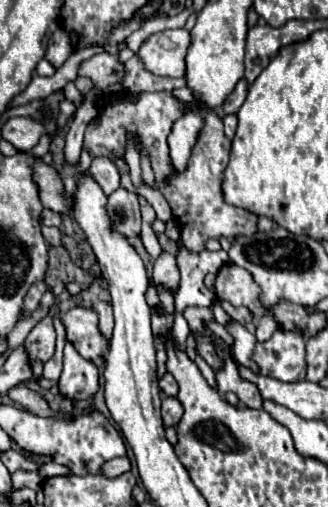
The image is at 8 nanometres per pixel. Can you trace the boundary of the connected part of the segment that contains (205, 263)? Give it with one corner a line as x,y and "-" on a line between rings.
180,247
178,251
178,267
180,267
180,273
182,273
182,281
180,281
180,289
178,293
174,295
174,323
173,323
173,343
176,343
176,349
186,351
186,339
190,333
188,323
185,321
183,312
186,307
190,305
200,305
200,307
210,307
215,316
215,320
226,325
227,321
231,321
232,318
225,312
225,310
216,301
215,295
204,285
204,275
206,273
212,273
212,271
218,271
222,265
228,263
228,253
226,251
216,251
216,253
210,253
210,251
202,251
198,255
192,255
190,251
186,251
184,247

